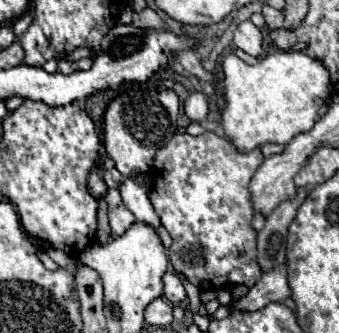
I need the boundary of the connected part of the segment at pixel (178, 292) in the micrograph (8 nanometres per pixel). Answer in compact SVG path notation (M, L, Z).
M166 272L162 282L164 282L164 298L168 302L178 304L178 302L182 302L186 298L186 290L182 286L182 280L174 272Z

